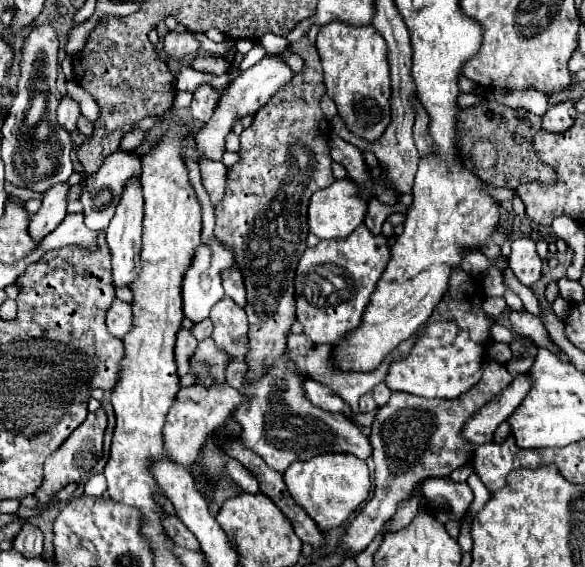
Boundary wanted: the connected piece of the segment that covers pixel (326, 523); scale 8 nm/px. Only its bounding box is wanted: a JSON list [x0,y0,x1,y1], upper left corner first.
[283,454,371,532]

